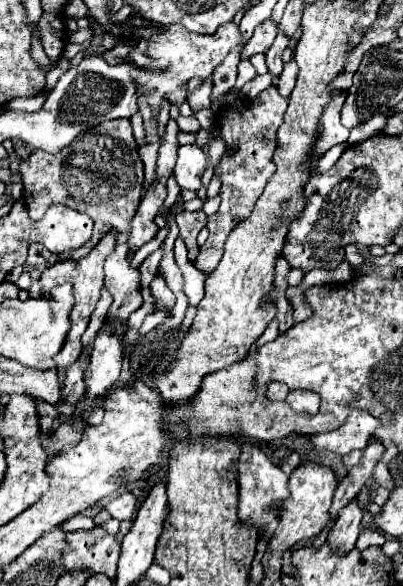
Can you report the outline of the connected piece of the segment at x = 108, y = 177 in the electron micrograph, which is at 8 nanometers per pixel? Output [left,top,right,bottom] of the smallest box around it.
[20,120,143,260]

